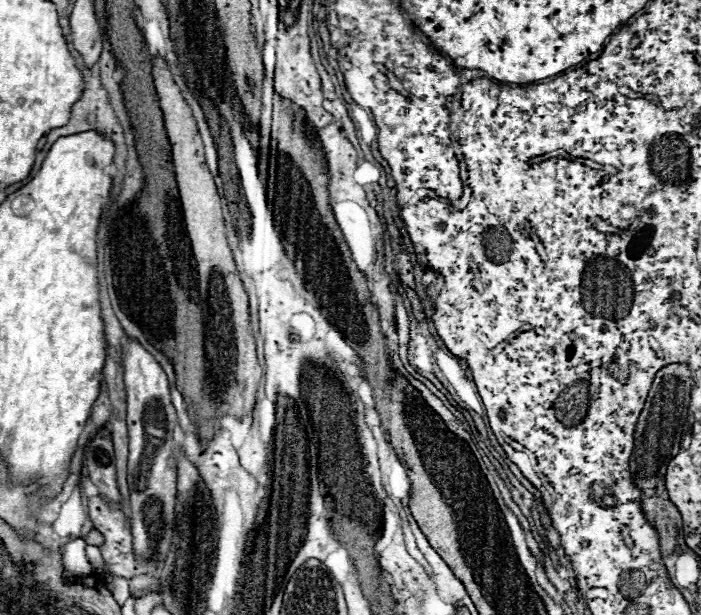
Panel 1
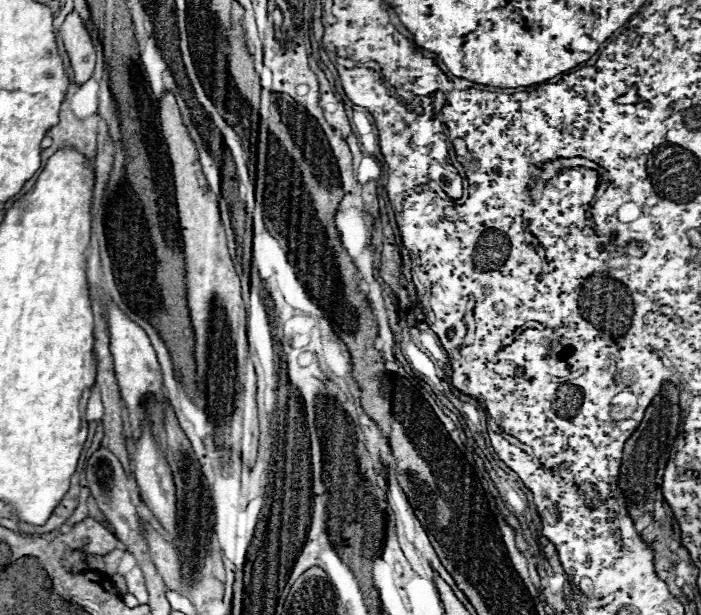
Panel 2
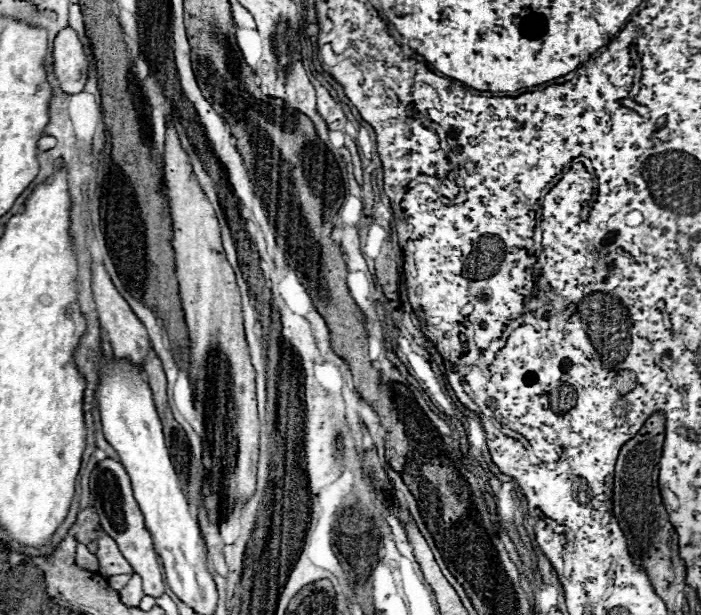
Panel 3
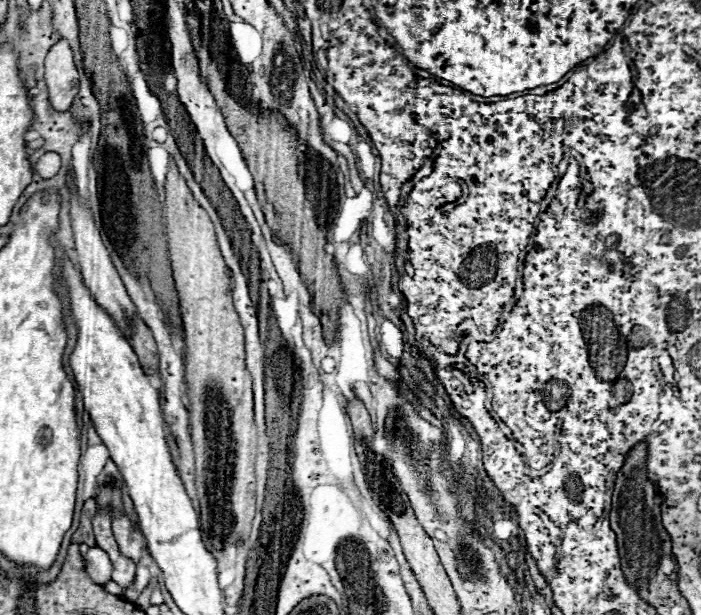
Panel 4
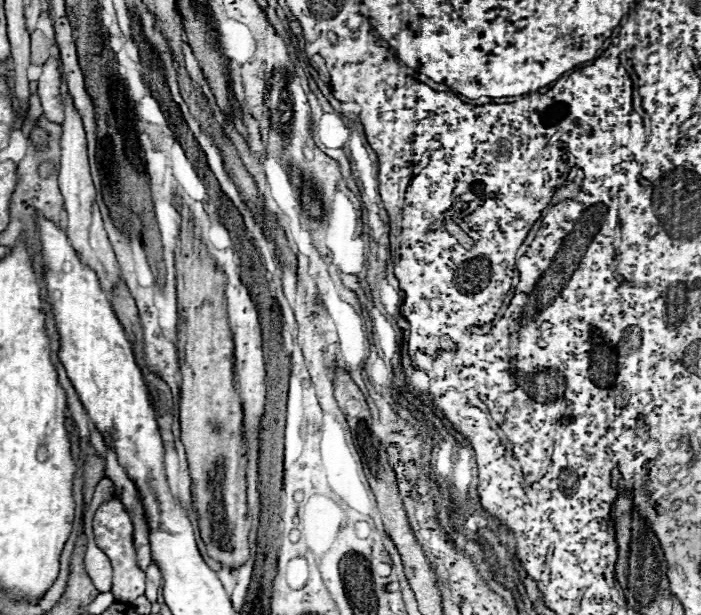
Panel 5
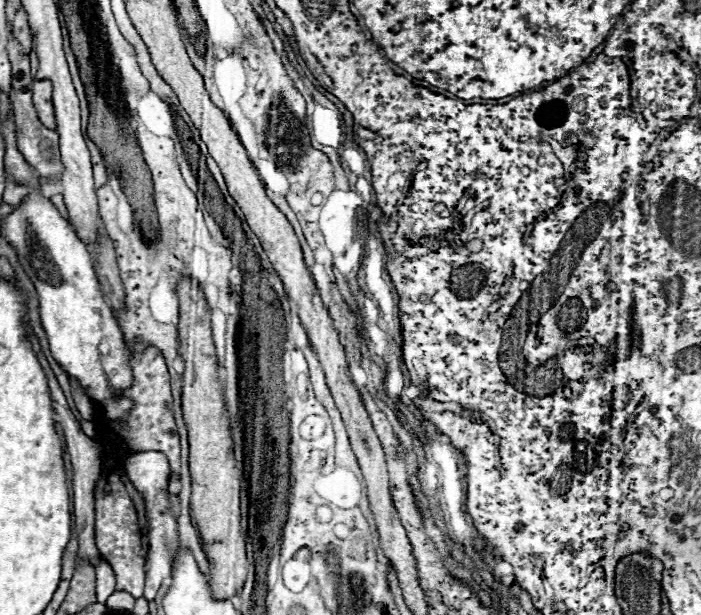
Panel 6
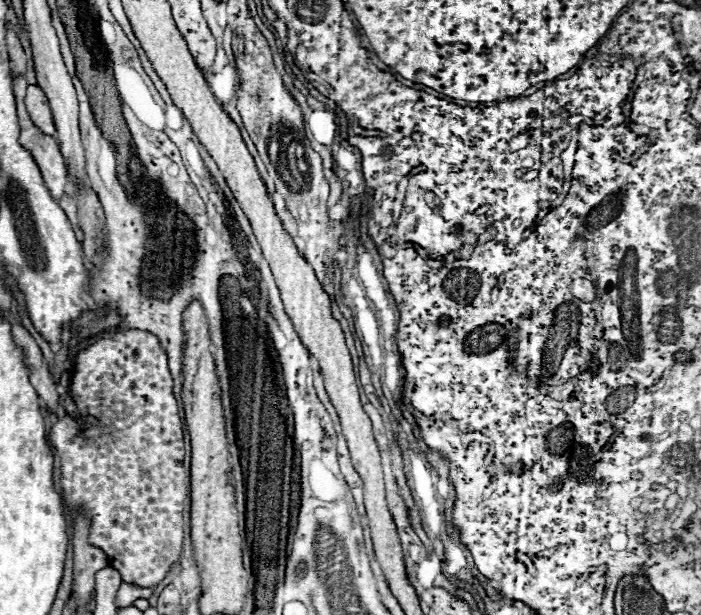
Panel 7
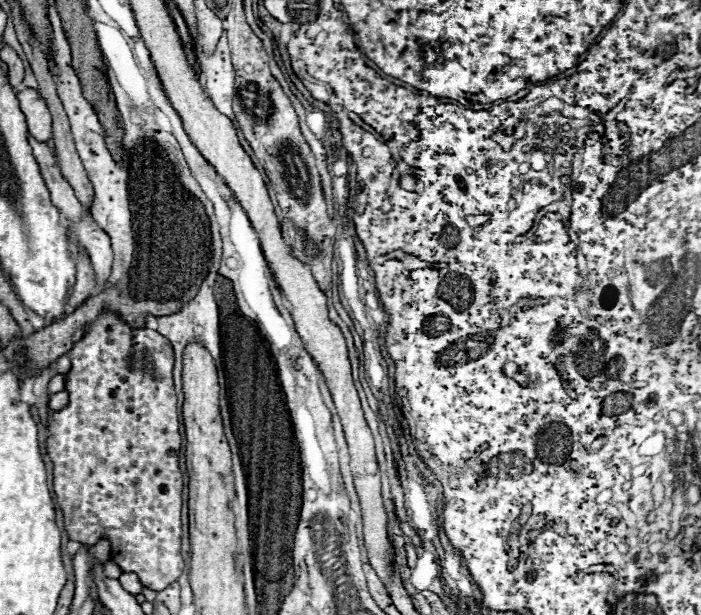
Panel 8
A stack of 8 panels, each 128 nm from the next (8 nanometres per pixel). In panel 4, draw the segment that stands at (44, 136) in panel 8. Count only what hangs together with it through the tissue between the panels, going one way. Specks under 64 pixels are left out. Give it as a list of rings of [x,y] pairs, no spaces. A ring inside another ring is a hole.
[[[60,40],[50,48],[46,56],[44,82],[48,88],[50,106],[56,112],[70,110],[70,104],[78,94],[78,70],[74,66],[74,58],[68,42]]]

